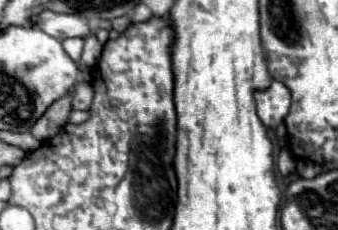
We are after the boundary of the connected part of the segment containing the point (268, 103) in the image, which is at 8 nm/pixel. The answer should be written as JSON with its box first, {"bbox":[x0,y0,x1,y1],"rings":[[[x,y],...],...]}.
{"bbox":[254,81,290,129],"rings":[[[272,81],[270,89],[266,91],[256,91],[254,99],[256,99],[256,113],[268,129],[276,129],[288,115],[290,91],[280,81]]]}

